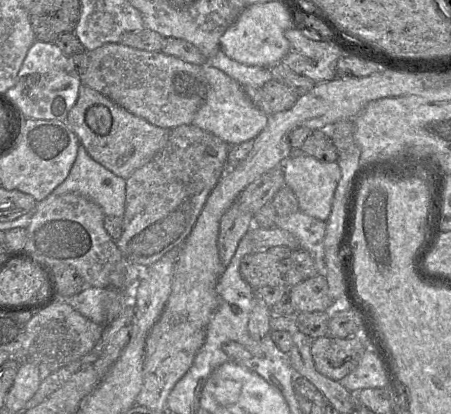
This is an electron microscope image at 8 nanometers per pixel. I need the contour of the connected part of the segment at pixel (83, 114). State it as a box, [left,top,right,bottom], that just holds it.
[65,84,170,180]

